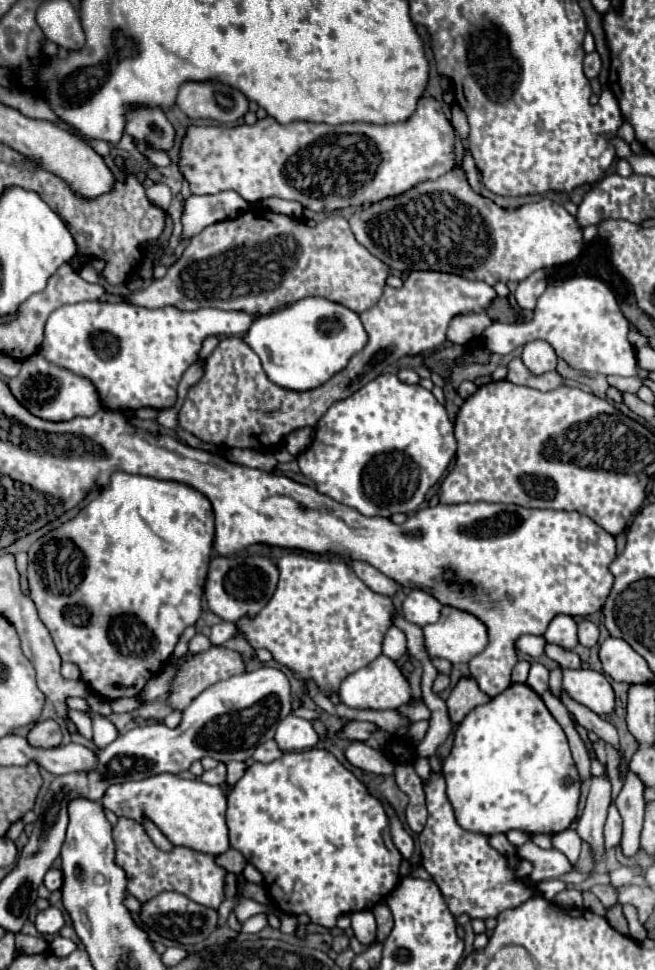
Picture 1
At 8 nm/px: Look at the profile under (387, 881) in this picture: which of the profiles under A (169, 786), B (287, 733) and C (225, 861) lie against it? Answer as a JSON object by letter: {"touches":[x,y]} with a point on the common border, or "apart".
{"A":{"touches":[225,821]},"B":{"touches":[300,750]},"C":{"touches":[240,852]}}

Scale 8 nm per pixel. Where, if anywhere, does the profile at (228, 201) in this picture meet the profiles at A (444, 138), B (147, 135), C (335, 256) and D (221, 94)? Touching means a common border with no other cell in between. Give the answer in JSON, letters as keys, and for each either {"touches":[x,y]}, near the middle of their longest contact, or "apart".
{"A":{"touches":[226,190]},"B":"apart","C":{"touches":[220,220]},"D":"apart"}

